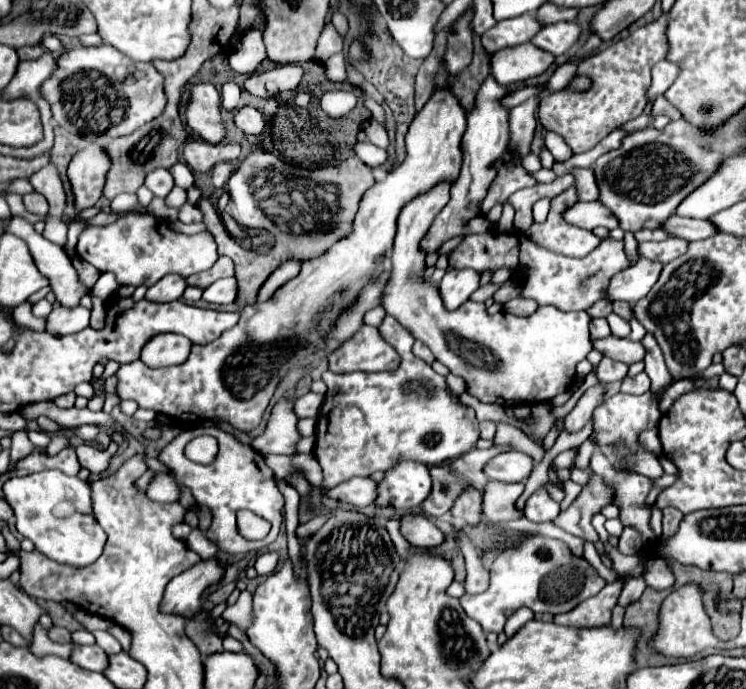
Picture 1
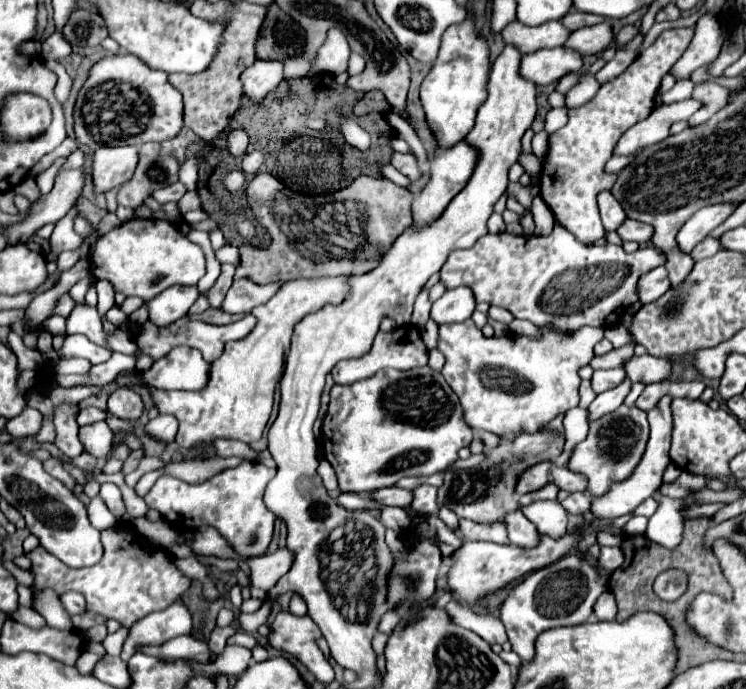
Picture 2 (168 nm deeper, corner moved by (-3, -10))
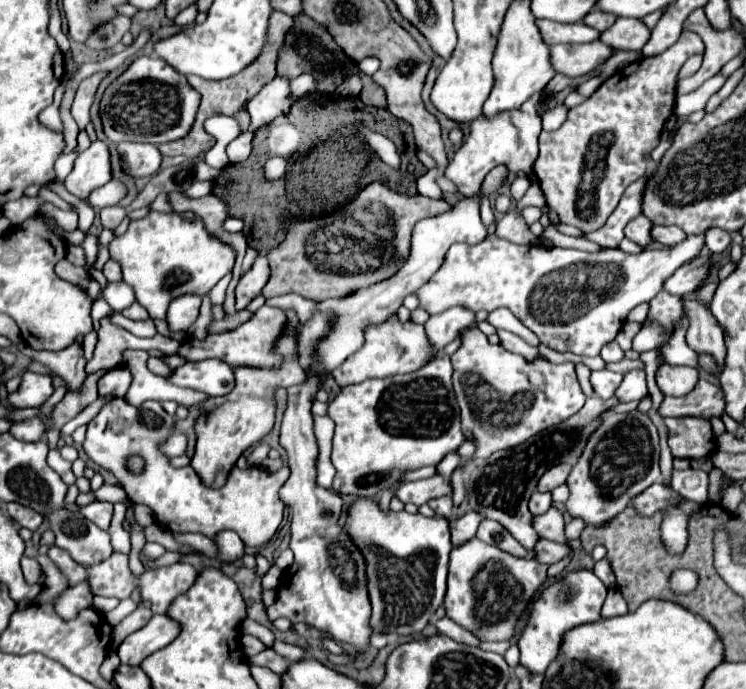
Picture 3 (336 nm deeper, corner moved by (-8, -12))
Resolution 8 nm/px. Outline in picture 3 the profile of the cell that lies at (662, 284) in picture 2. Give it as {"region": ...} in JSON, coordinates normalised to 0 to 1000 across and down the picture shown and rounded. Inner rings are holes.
{"region":[[[936,372],[933,377],[928,377],[925,383],[912,386],[893,409],[890,409],[890,421],[895,427],[922,427],[928,424],[936,412],[941,412],[949,401],[949,374]]]}

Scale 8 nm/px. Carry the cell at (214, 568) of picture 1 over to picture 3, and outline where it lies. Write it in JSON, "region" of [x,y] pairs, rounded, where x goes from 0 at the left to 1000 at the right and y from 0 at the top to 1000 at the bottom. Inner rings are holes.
{"region":[[[204,894],[201,903],[169,923],[169,929],[158,940],[158,952],[164,964],[177,964],[185,967],[196,952],[204,946],[225,938],[236,923],[241,920],[241,906],[231,900],[228,894]]]}

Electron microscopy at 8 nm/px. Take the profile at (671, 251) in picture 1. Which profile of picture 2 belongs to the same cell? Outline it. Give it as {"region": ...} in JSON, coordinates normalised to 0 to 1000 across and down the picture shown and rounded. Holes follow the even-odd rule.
{"region":[[[950,343],[950,345],[945,345],[942,351],[937,351],[937,354],[929,360],[926,372],[929,372],[929,377],[942,377],[942,374],[950,374],[950,372],[961,369],[964,360],[966,360],[964,345],[953,345],[953,343]]]}

